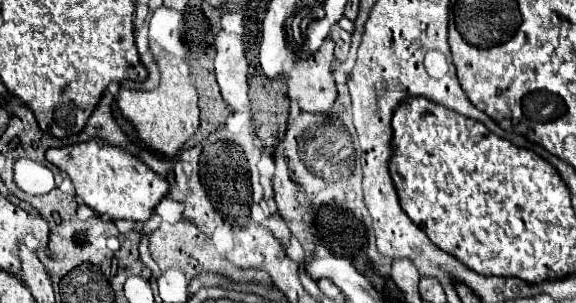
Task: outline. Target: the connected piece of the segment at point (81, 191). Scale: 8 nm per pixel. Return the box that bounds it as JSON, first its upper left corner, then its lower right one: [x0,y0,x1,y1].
[46,139,168,221]

